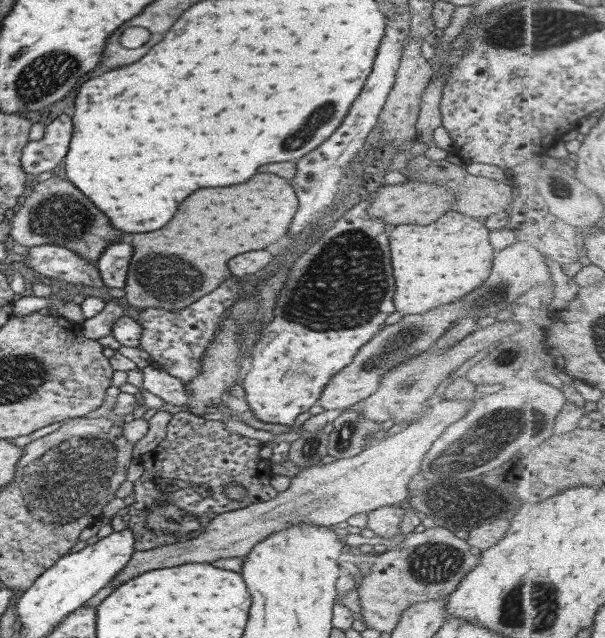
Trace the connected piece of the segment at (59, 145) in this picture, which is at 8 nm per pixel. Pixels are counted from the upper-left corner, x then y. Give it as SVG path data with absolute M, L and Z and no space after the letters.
M66 115L56 117L43 126L43 136L36 141L28 140L19 157L21 168L33 176L54 169L66 155L70 139L70 119Z

